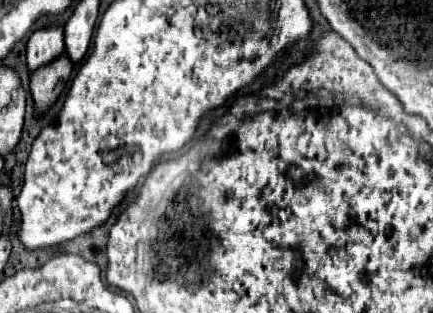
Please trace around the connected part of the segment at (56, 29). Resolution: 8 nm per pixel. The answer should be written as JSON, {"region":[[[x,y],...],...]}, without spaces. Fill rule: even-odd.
{"region":[[[50,24],[32,32],[26,44],[28,70],[34,72],[36,66],[44,66],[46,62],[52,62],[62,52],[64,52],[64,26],[62,24]]]}

